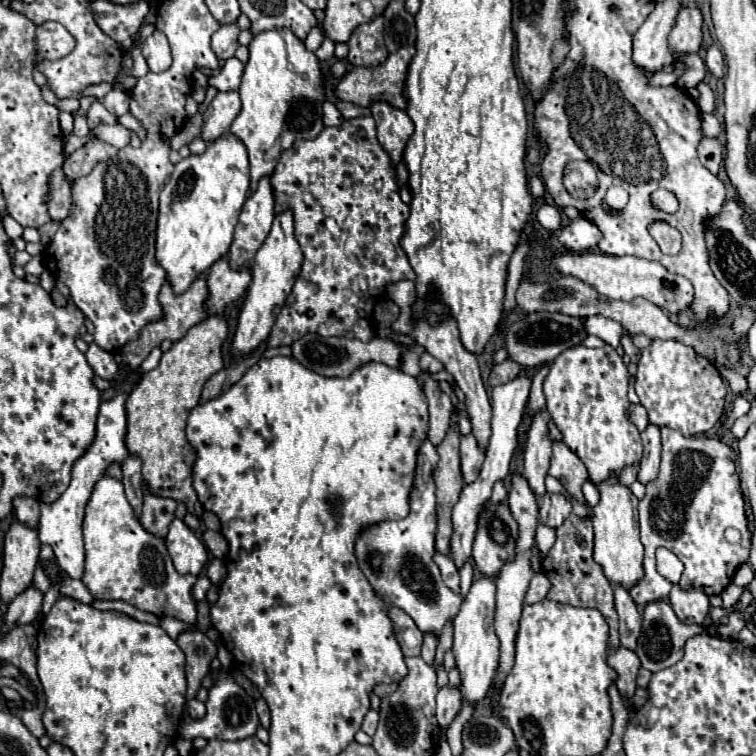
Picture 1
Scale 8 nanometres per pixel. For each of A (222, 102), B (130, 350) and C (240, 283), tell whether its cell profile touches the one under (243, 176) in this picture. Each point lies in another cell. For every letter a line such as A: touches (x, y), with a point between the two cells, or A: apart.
A: touches (218, 136)
B: touches (184, 290)
C: touches (215, 261)

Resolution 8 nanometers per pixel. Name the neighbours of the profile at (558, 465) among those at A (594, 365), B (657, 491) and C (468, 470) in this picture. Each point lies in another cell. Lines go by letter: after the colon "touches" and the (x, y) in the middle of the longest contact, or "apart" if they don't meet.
A: touches (577, 456)
B: apart
C: apart

